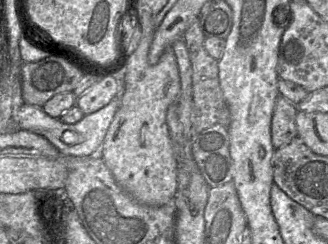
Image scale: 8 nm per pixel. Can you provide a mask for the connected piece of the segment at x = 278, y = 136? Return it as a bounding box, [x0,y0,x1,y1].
[271,95,298,150]

